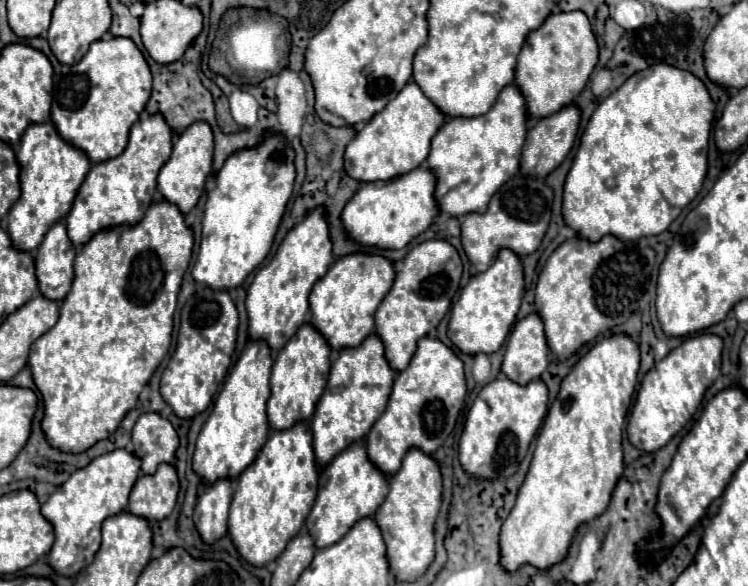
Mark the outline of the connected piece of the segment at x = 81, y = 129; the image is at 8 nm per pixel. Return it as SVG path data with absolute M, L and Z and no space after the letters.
M123 37L99 39L89 47L89 51L79 63L69 67L69 79L65 79L65 85L55 87L51 121L55 123L55 129L61 135L61 139L81 149L91 163L99 163L123 153L123 149L127 147L129 129L143 113L149 97L151 97L151 71L137 45L131 39Z

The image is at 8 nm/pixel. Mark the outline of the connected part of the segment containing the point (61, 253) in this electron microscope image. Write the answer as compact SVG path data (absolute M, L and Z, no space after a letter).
M55 223L35 255L35 275L43 297L55 303L63 301L73 281L73 259L75 247L67 237L65 225Z

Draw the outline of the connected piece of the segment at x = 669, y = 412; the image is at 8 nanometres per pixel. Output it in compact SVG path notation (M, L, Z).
M693 335L669 351L665 359L653 365L653 369L641 381L641 389L627 421L627 437L633 447L645 453L655 453L685 427L685 423L701 405L705 391L719 375L721 349L723 341L717 335Z

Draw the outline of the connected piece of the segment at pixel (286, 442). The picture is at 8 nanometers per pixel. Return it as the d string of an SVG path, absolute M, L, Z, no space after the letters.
M297 423L295 427L287 429L287 431L273 431L267 439L267 443L263 445L261 453L257 455L255 463L251 467L247 467L241 477L237 479L237 487L235 487L235 495L229 507L229 537L235 545L235 549L239 551L239 555L251 563L253 567L263 567L271 561L275 561L285 545L303 529L303 523L307 519L307 513L311 511L311 505L315 501L315 493L317 493L317 485L319 485L319 473L317 473L317 463L315 463L315 453L311 447L311 433L303 423Z

